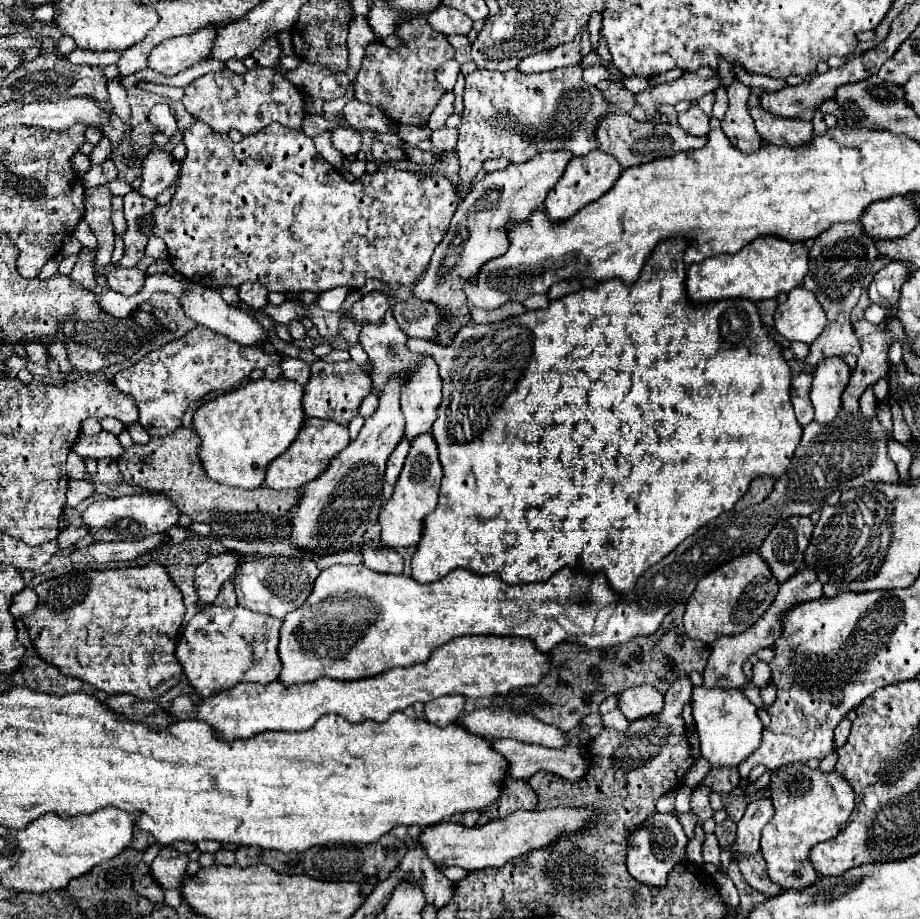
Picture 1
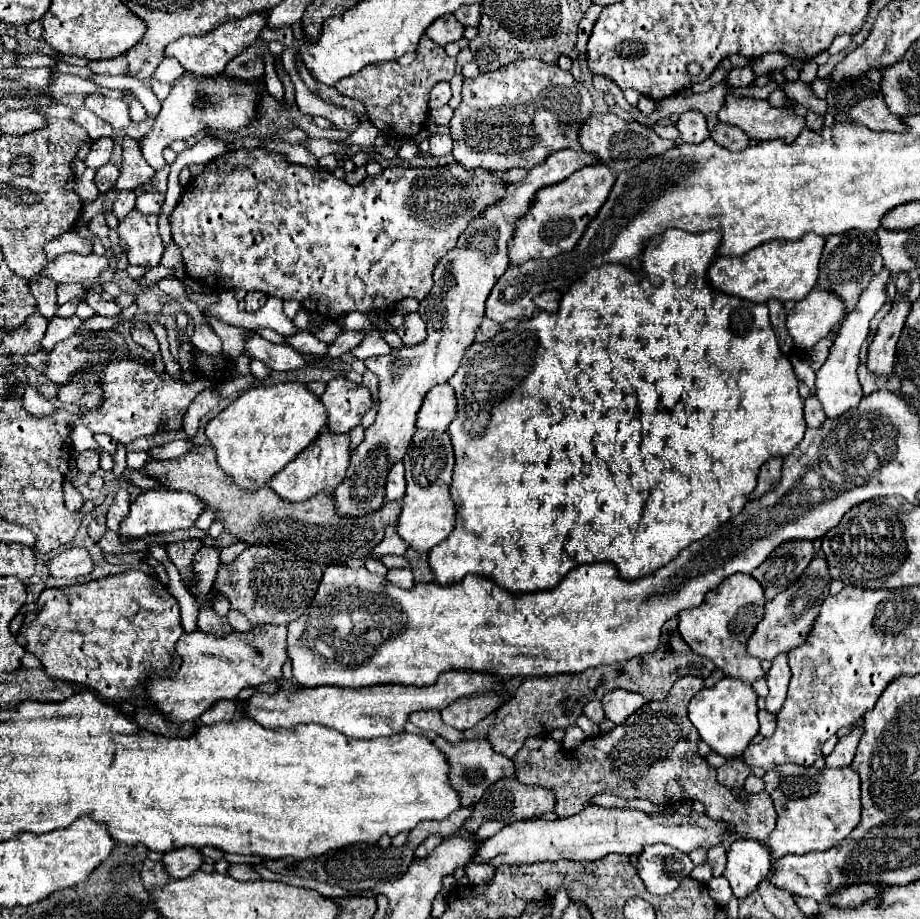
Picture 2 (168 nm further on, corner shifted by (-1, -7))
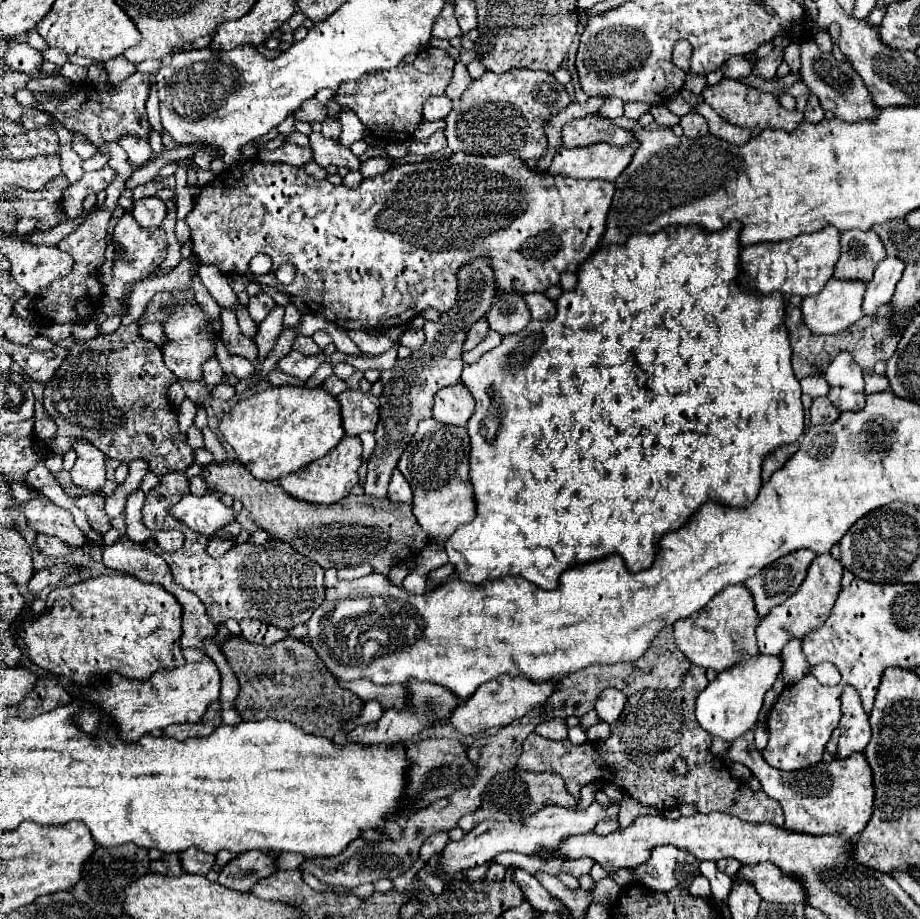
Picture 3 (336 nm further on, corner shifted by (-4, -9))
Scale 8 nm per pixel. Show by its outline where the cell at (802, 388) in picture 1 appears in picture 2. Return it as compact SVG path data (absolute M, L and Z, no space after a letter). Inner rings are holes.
M815 396L805 398L805 424L807 424L807 428L819 428L825 418L827 416L825 416L819 400Z

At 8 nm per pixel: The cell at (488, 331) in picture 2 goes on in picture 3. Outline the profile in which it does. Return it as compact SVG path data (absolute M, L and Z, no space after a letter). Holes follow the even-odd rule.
M482 318L482 320L478 320L478 322L474 322L472 326L470 326L470 330L468 330L468 334L466 334L466 340L464 340L464 344L462 344L462 350L464 352L470 352L474 346L478 346L484 338L486 338L486 334L488 334L488 322Z

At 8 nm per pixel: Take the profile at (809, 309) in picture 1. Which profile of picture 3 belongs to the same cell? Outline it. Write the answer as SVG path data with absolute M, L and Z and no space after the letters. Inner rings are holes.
M830 278L826 288L820 294L806 296L802 300L804 324L810 330L814 330L816 334L836 334L836 332L842 332L842 330L850 328L852 324L856 324L864 316L864 310L862 310L864 292L866 292L864 282L848 282L848 280Z

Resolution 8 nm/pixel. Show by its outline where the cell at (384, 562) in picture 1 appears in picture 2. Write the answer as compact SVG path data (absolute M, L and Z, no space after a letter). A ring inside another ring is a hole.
M391 568L387 572L387 580L399 588L411 588L413 586L413 574L409 568Z

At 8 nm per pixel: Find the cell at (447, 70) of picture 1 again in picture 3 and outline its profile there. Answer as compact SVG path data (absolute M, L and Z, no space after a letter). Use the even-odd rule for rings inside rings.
M432 96L424 102L422 116L424 116L424 120L430 120L430 122L444 120L448 116L450 108L452 108L452 102L448 96Z

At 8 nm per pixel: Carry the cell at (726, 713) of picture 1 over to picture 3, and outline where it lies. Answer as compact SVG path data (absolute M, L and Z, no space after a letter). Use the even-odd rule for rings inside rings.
M758 654L758 658L750 658L750 662L740 662L738 666L730 666L730 670L720 672L716 680L710 682L696 700L696 718L700 726L712 736L720 736L728 742L734 742L738 736L752 730L762 708L762 698L776 682L778 674L782 672L782 666L784 662L780 654Z

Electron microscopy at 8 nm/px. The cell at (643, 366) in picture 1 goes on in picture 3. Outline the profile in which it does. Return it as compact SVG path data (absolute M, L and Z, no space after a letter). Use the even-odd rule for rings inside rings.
M730 222L718 232L698 230L698 226L666 226L666 230L654 234L636 234L626 246L596 250L578 266L576 288L562 292L556 300L556 318L548 322L532 320L526 330L504 336L500 346L482 354L478 362L464 366L462 382L476 398L476 412L466 426L472 444L470 478L474 484L476 518L460 526L446 542L448 560L454 564L460 580L478 584L504 576L522 576L542 590L554 590L564 570L610 554L620 554L630 572L640 572L652 566L656 542L666 532L682 528L704 502L716 500L724 506L742 508L756 500L762 486L760 468L764 456L802 436L804 408L800 402L800 382L790 364L792 350L786 324L782 322L786 298L778 292L758 294L740 286L740 230L742 222Z

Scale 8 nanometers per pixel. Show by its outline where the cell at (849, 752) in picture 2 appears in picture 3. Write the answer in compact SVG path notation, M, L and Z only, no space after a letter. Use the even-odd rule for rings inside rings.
M846 688L842 692L842 722L838 740L838 758L848 758L854 752L862 752L870 742L870 716L864 712L858 692Z

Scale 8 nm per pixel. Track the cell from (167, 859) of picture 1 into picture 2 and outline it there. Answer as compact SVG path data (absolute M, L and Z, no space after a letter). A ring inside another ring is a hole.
M175 848L163 854L163 866L167 870L167 876L173 880L193 876L199 870L201 862L203 858L197 848Z

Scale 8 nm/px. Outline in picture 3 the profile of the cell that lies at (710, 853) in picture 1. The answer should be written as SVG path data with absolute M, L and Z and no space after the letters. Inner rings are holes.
M726 858L726 860L718 860L716 864L718 864L718 870L724 872L724 874L728 874L728 876L736 876L738 870L742 868L742 864L740 864L738 860L730 860L730 858Z

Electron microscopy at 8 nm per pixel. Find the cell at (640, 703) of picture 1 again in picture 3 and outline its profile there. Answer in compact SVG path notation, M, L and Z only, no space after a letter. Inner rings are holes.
M606 688L600 696L598 696L598 702L594 706L594 710L598 712L600 720L612 724L618 720L622 708L626 704L626 696L620 692L620 690L614 690L614 688Z

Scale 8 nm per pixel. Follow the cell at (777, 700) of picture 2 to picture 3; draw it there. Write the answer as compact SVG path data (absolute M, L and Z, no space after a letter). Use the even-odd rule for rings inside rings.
M790 640L782 648L782 658L784 658L782 680L786 684L794 684L794 682L802 680L802 676L806 674L806 670L810 670L810 666L806 666L806 658L804 658L802 642L800 640Z

